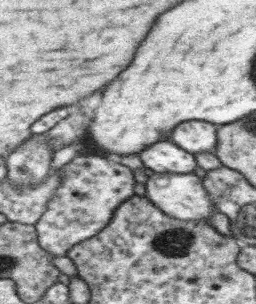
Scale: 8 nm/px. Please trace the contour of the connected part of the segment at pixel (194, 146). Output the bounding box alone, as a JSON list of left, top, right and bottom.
[169,121,219,152]

